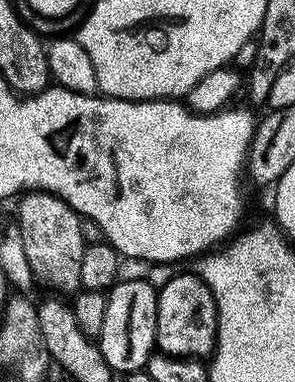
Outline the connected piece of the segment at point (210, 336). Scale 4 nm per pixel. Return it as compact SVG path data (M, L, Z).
M173 273L156 296L156 350L169 358L204 360L215 351L218 312L210 288L199 274Z

